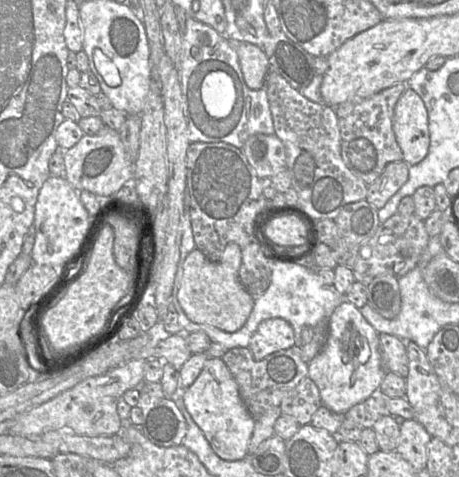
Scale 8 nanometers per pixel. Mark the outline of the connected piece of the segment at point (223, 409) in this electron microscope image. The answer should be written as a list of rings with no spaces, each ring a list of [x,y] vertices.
[[[221,358],[207,359],[196,380],[185,389],[183,401],[193,421],[221,459],[235,461],[248,455],[254,420],[240,397],[235,379]]]

